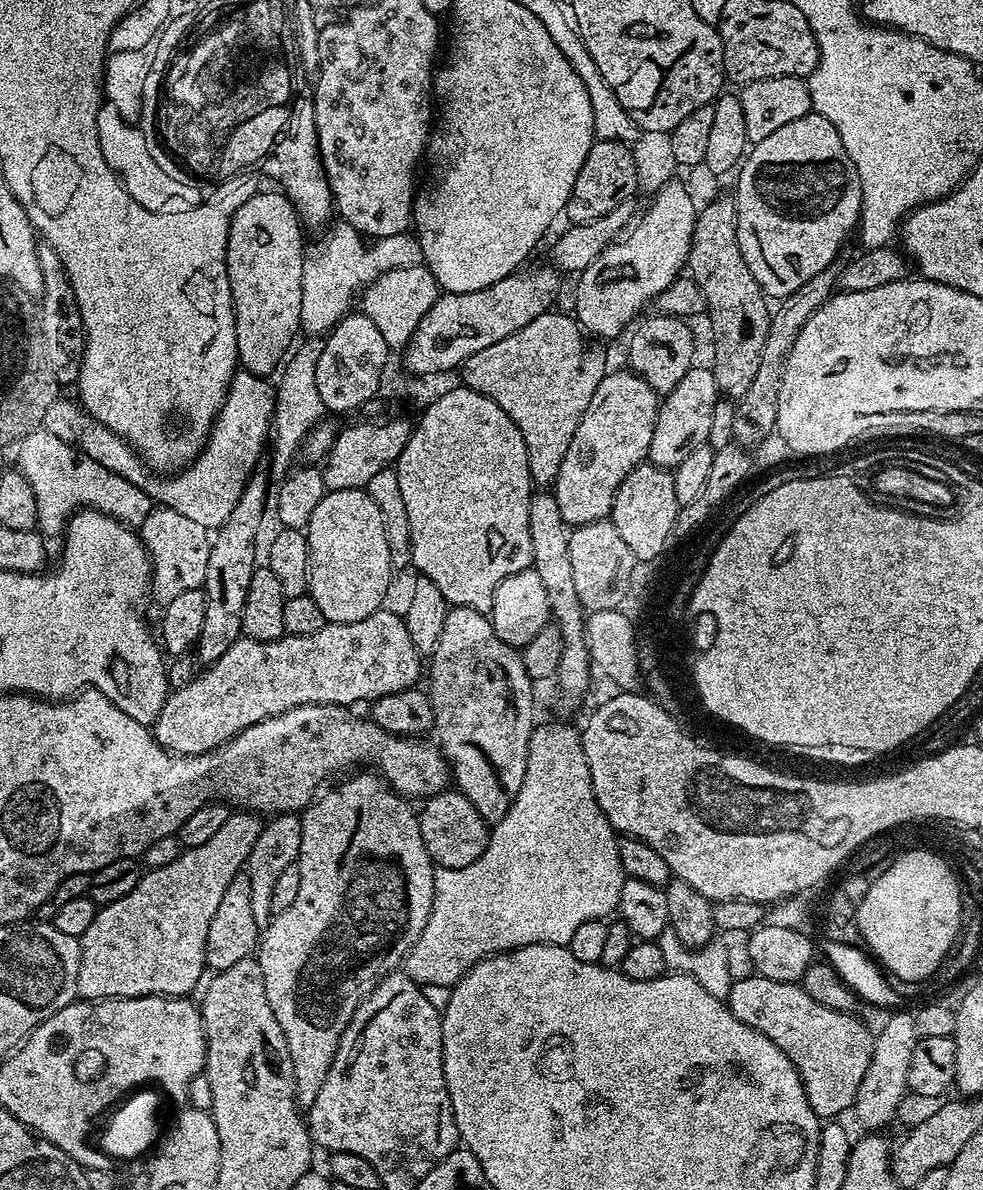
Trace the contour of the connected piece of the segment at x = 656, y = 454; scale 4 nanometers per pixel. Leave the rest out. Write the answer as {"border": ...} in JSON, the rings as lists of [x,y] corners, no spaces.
{"border":[[[694,366],[689,370],[686,378],[666,393],[656,409],[654,438],[650,438],[647,463],[671,470],[678,467],[693,450],[698,450],[698,446],[708,443],[710,421],[714,419],[714,406],[719,399],[721,394],[711,367]]]}

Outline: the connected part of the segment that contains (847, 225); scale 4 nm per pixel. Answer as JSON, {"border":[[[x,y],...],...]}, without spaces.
{"border":[[[811,111],[795,122],[774,130],[770,138],[762,138],[762,142],[752,144],[739,165],[739,172],[734,195],[742,258],[746,258],[746,266],[750,266],[750,274],[754,274],[765,297],[786,297],[814,274],[836,262],[848,231],[859,225],[862,186],[858,170],[854,162],[850,162],[850,154],[846,154],[846,146],[842,146],[842,138],[838,138],[838,130],[834,130],[830,118],[822,118],[822,114]]]}

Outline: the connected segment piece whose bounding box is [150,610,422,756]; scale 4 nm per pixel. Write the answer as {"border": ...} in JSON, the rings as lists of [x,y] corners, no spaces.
{"border":[[[381,610],[362,618],[362,622],[349,624],[325,623],[318,634],[289,636],[278,640],[262,642],[241,638],[222,654],[213,664],[203,669],[201,676],[193,678],[180,689],[169,691],[162,710],[156,716],[156,723],[150,731],[161,746],[173,756],[197,756],[206,754],[242,730],[254,726],[271,716],[294,710],[303,704],[343,704],[352,706],[355,700],[371,702],[386,694],[401,692],[413,687],[421,679],[420,660],[422,653],[410,642],[410,630],[406,630],[403,615],[399,611]]]}

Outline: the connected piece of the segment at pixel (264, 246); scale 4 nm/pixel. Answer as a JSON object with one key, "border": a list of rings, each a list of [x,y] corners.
{"border":[[[283,191],[260,192],[257,196],[249,195],[238,206],[230,222],[226,266],[228,281],[232,291],[232,310],[236,314],[236,355],[238,364],[245,372],[256,376],[271,377],[281,367],[282,361],[293,347],[292,339],[301,331],[302,314],[302,274],[306,259],[306,244],[300,217],[292,201]]]}

